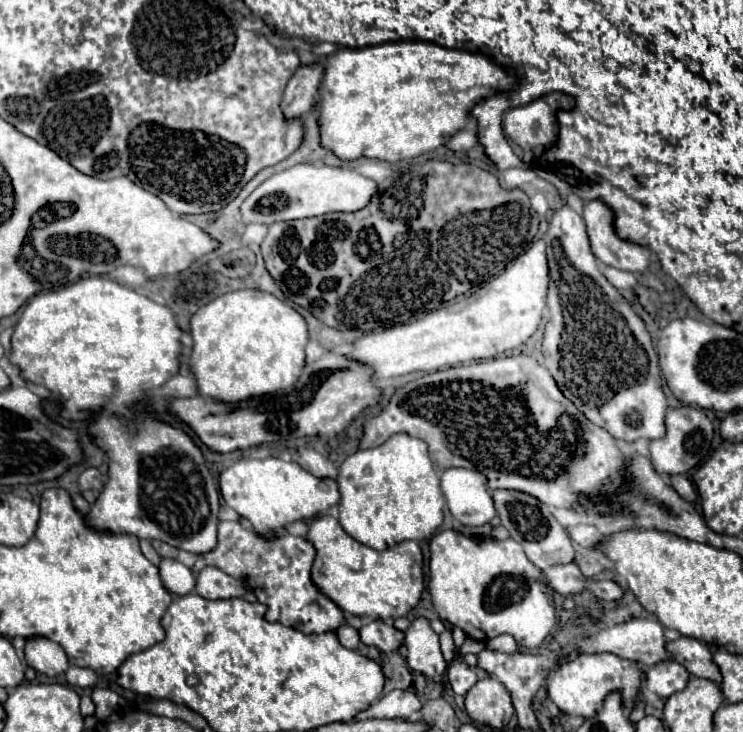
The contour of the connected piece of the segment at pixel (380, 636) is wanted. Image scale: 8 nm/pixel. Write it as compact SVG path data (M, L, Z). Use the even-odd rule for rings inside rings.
M373 620L369 624L365 624L361 630L361 642L369 644L369 646L377 646L381 652L397 652L399 646L403 646L405 642L405 632L393 628L393 624L381 622L381 620Z

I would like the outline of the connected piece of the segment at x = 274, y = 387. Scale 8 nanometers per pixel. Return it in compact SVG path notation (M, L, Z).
M261 290L229 292L201 306L191 316L191 338L193 348L189 360L197 380L197 392L203 398L213 398L219 402L241 402L255 396L289 390L305 366L307 324L303 316L285 302Z

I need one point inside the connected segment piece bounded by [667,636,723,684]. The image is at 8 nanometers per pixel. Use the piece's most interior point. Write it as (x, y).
(695, 655)

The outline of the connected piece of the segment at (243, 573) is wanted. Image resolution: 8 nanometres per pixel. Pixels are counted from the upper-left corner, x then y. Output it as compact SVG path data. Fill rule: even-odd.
M221 522L217 546L207 554L199 554L191 570L199 574L205 566L217 566L225 574L241 578L255 592L257 600L267 606L267 622L279 622L303 634L337 632L345 624L345 614L311 580L313 560L315 548L307 538L283 530L275 540L265 540L241 522Z

